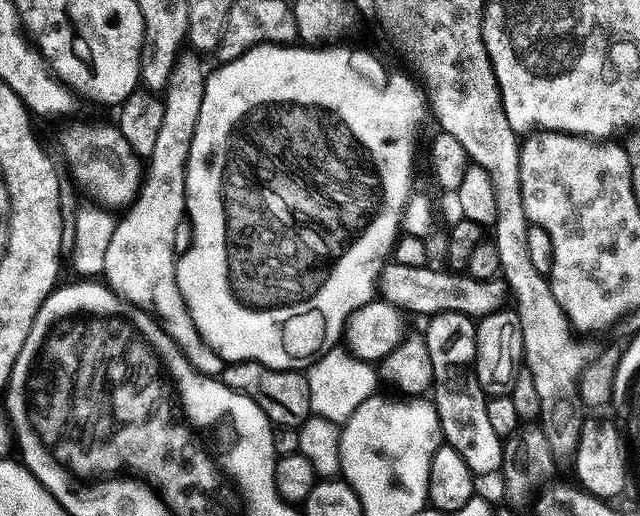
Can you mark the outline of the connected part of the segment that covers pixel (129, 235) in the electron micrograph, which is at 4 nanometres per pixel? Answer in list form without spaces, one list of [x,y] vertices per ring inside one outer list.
[[[180,55],[179,61],[175,64],[175,70],[171,75],[171,82],[165,89],[167,102],[162,103],[163,121],[161,130],[157,130],[157,142],[153,145],[153,154],[146,157],[146,174],[142,177],[141,187],[134,200],[131,201],[127,212],[122,217],[118,217],[115,229],[111,235],[109,246],[105,250],[105,266],[102,275],[105,283],[111,291],[128,300],[137,308],[142,308],[145,312],[150,312],[158,320],[159,325],[173,338],[173,342],[181,350],[181,354],[203,376],[222,377],[225,361],[201,338],[201,330],[197,330],[197,322],[193,322],[193,314],[189,314],[189,306],[185,306],[185,298],[181,298],[181,290],[177,286],[175,277],[175,262],[177,251],[175,252],[175,231],[179,228],[179,223],[184,223],[185,209],[187,206],[187,159],[189,150],[193,142],[193,134],[197,126],[197,114],[201,114],[201,98],[205,90],[207,76],[203,72],[203,64],[198,55]]]

